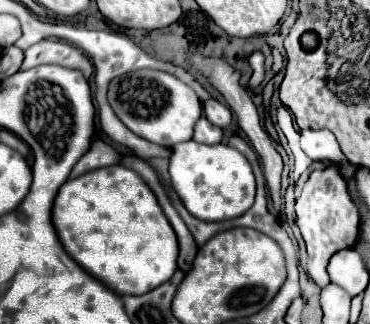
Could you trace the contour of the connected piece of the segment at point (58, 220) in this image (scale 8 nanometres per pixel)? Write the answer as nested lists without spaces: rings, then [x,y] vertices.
[[[121,164],[97,168],[75,180],[67,180],[55,198],[53,224],[67,254],[75,262],[79,262],[79,266],[85,268],[93,278],[97,278],[101,284],[105,284],[119,296],[137,296],[149,292],[151,288],[157,288],[159,284],[167,282],[177,270],[179,246],[169,220],[165,218],[155,194],[143,182],[143,178],[135,170],[125,168]]]

